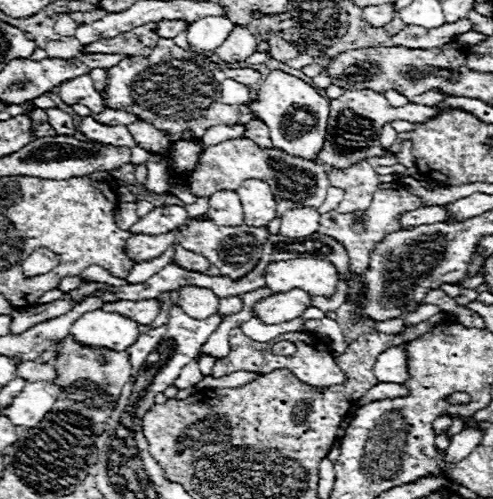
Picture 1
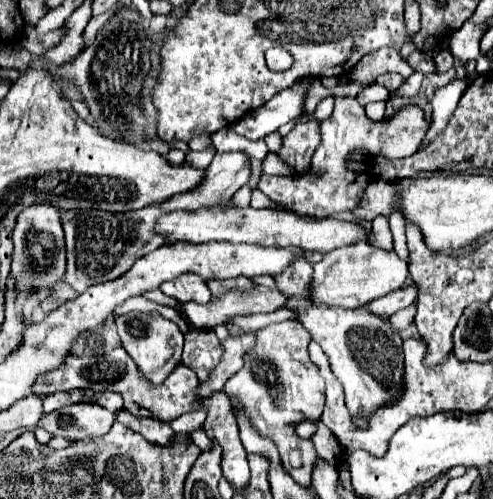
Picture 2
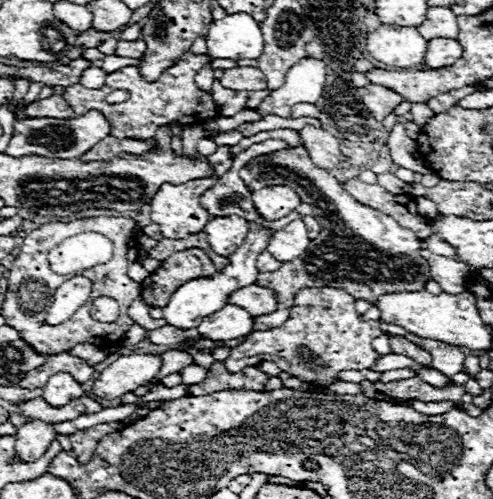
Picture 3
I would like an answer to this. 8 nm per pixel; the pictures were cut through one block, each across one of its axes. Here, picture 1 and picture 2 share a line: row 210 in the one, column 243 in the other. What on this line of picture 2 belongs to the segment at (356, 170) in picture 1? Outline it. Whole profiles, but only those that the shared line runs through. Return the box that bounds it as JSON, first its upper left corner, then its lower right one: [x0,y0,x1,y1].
[196,336,254,400]

